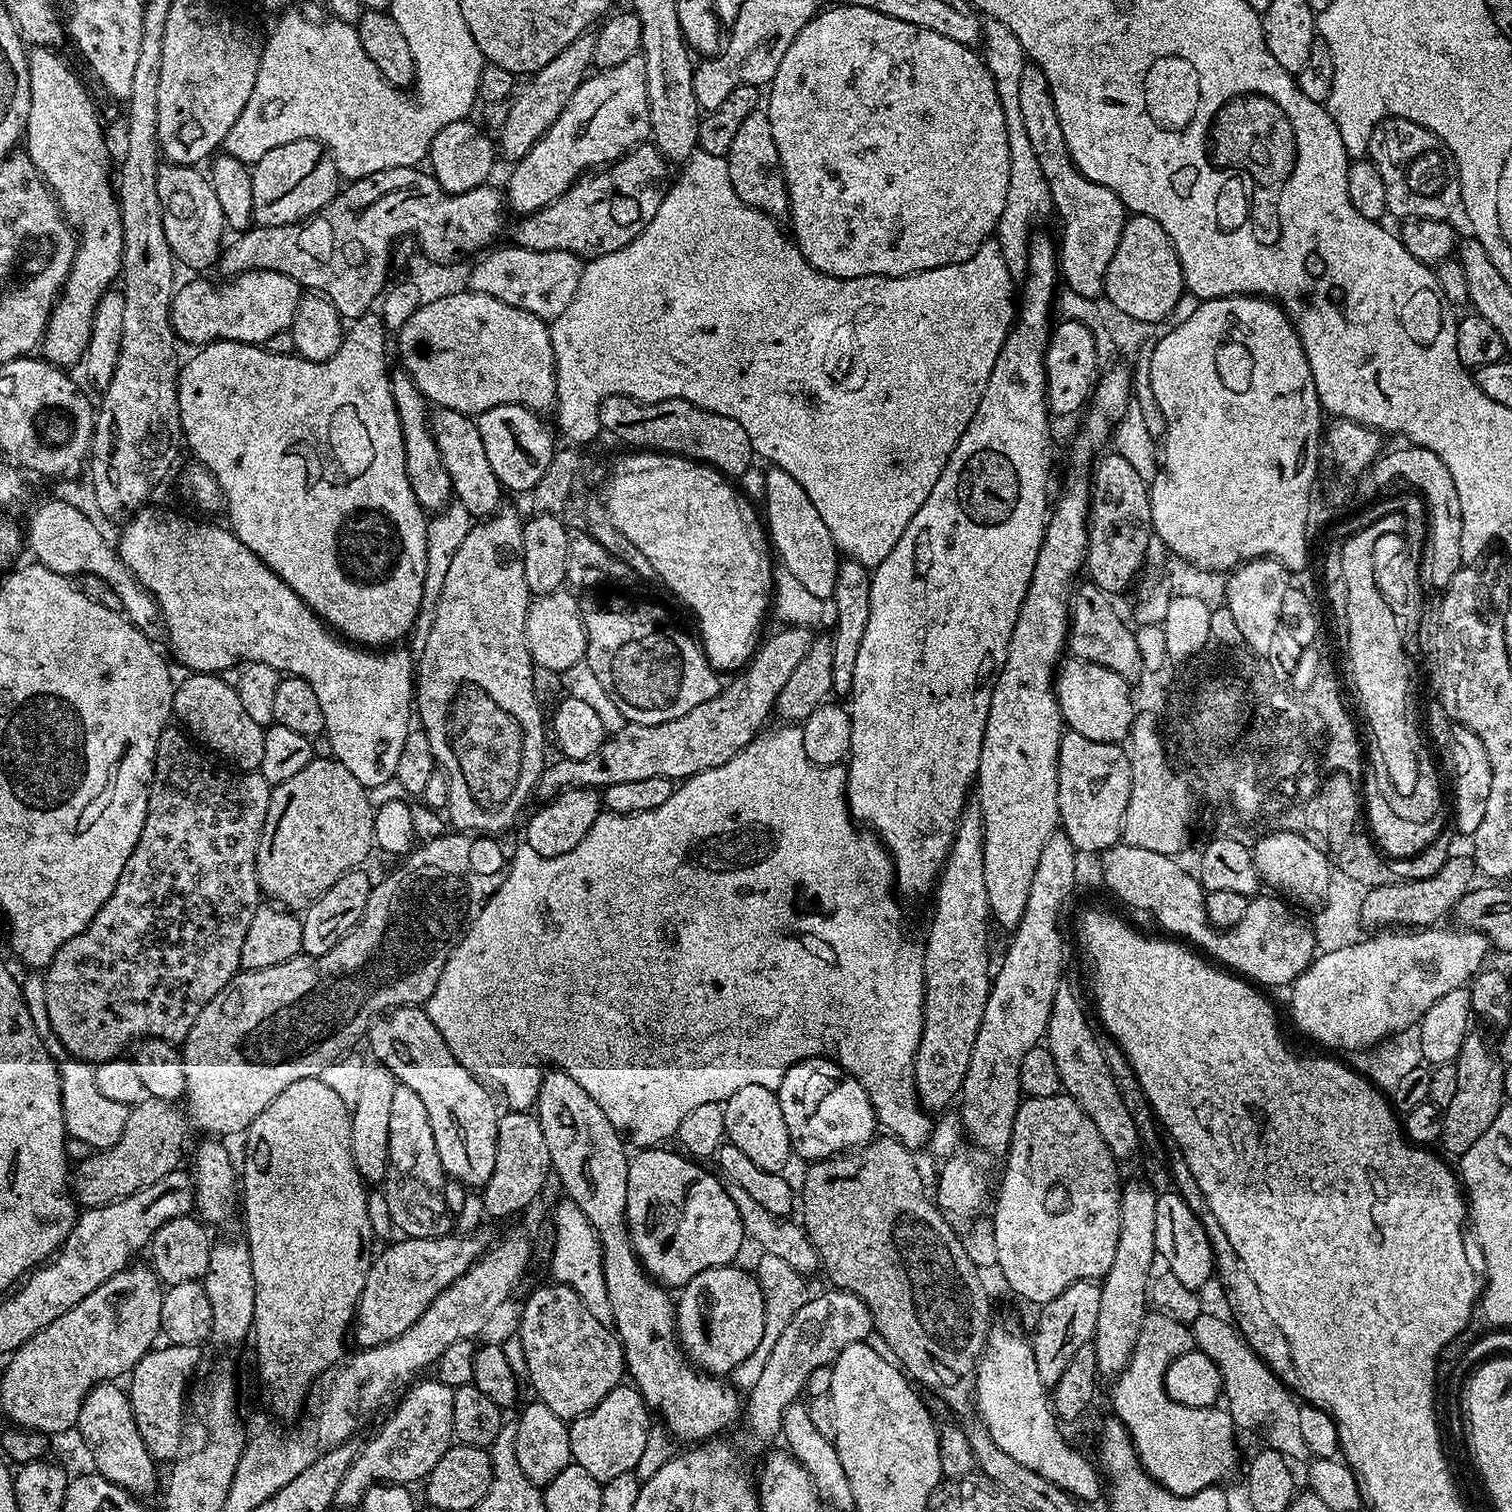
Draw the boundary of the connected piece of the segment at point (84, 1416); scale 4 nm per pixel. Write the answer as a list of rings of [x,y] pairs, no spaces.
[[[116,1382],[96,1384],[86,1394],[82,1402],[82,1410],[78,1410],[76,1429],[81,1432],[94,1456],[94,1466],[101,1478],[110,1484],[116,1484],[122,1490],[137,1498],[148,1498],[156,1488],[156,1468],[158,1461],[152,1457],[146,1442],[142,1442],[142,1434],[138,1430],[138,1422],[134,1418],[132,1401],[128,1393]]]

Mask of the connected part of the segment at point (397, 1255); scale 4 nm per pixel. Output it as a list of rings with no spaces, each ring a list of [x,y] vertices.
[[[449,1234],[438,1238],[414,1238],[413,1236],[400,1238],[397,1244],[390,1245],[381,1256],[379,1253],[368,1270],[366,1286],[362,1286],[360,1301],[356,1307],[356,1319],[350,1329],[354,1340],[356,1336],[357,1342],[360,1343],[357,1345],[361,1349],[373,1348],[406,1334],[406,1330],[410,1330],[410,1326],[414,1326],[416,1320],[422,1318],[430,1302],[434,1302],[434,1298],[438,1298],[438,1294],[442,1294],[442,1290],[449,1288],[455,1280],[462,1278],[462,1274],[466,1274],[466,1270],[470,1270],[485,1251],[486,1243],[484,1244],[480,1234]]]

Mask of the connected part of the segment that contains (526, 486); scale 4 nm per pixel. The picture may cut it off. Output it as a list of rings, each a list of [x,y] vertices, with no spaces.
[[[521,404],[494,406],[475,417],[478,434],[482,434],[482,447],[486,450],[486,462],[490,462],[490,470],[494,470],[501,489],[508,491],[509,488],[512,492],[528,494],[538,484],[538,478],[542,478],[542,474],[546,474],[546,466],[550,466],[552,456],[558,450],[558,443],[556,444],[557,437],[554,435],[553,429],[550,424],[550,429],[548,429],[548,424],[544,419],[545,417],[541,413],[533,412],[531,408]]]

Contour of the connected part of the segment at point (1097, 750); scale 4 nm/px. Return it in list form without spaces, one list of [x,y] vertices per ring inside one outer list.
[[[1068,730],[1060,740],[1058,750],[1058,814],[1059,827],[1070,838],[1077,853],[1096,852],[1102,854],[1106,849],[1121,843],[1124,834],[1126,806],[1130,806],[1132,789],[1132,765],[1130,758],[1116,742],[1094,742],[1094,738],[1082,738],[1082,734]]]

